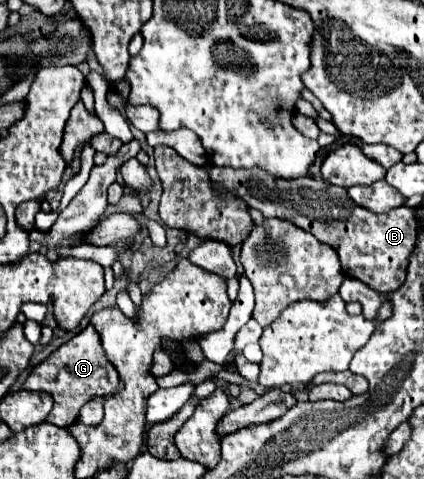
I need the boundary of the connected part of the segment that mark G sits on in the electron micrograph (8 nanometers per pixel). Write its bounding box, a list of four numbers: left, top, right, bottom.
[23,325,119,427]

